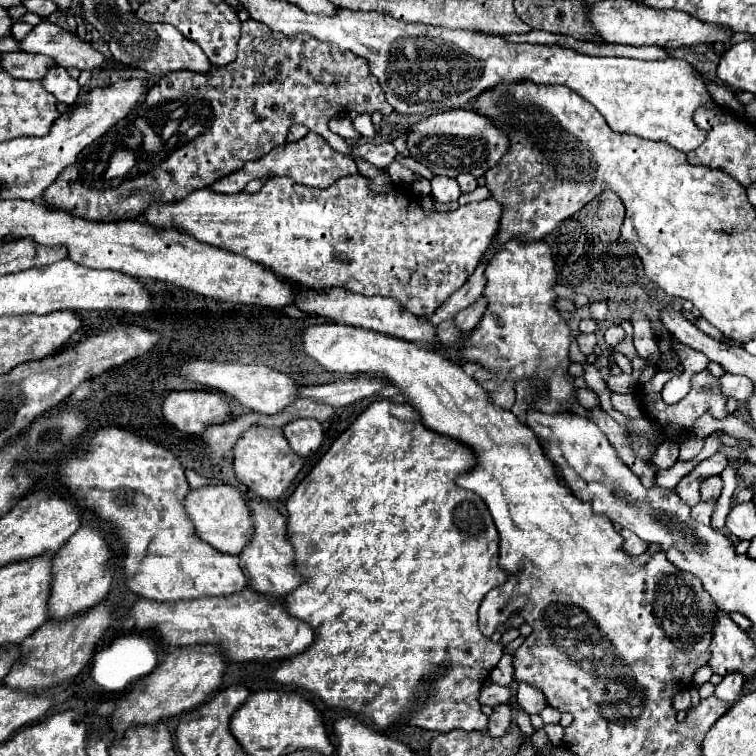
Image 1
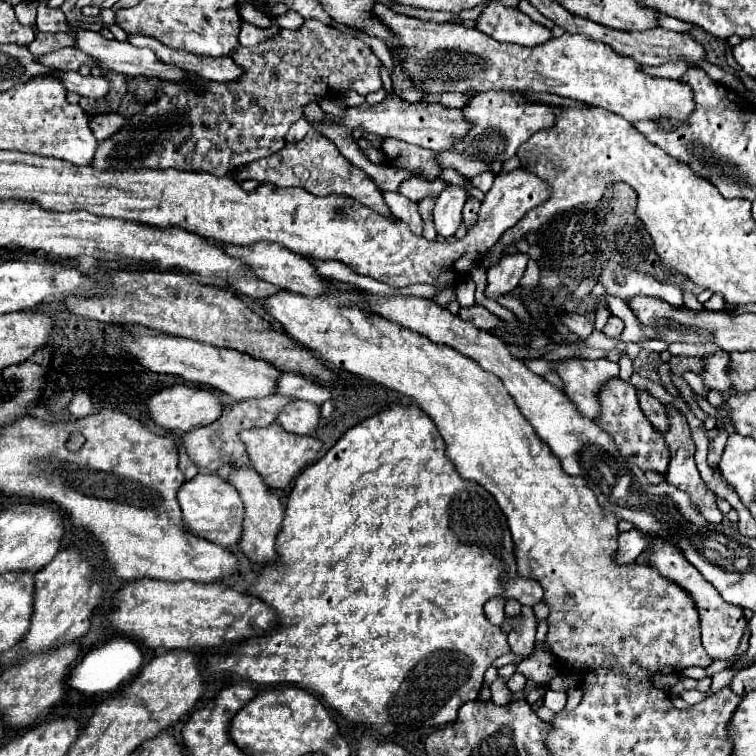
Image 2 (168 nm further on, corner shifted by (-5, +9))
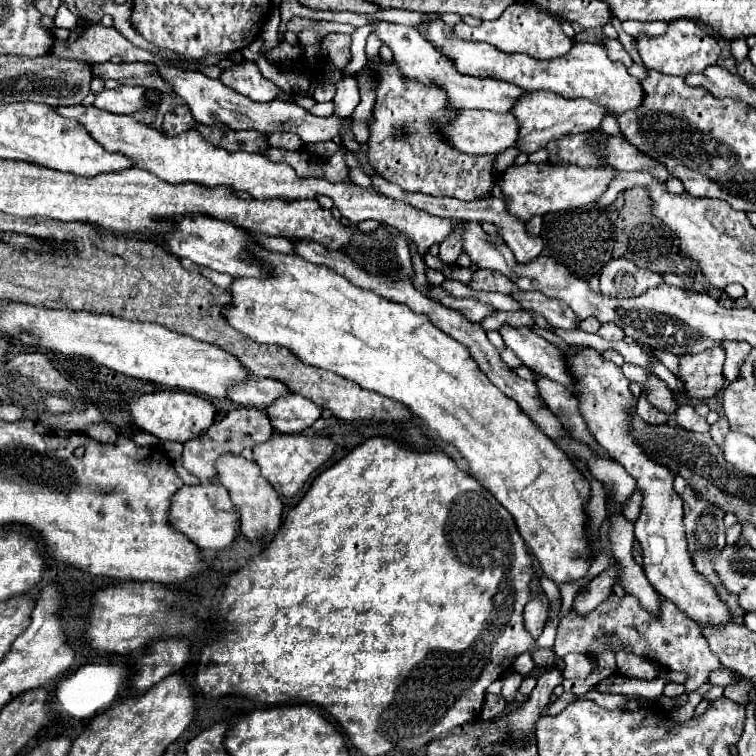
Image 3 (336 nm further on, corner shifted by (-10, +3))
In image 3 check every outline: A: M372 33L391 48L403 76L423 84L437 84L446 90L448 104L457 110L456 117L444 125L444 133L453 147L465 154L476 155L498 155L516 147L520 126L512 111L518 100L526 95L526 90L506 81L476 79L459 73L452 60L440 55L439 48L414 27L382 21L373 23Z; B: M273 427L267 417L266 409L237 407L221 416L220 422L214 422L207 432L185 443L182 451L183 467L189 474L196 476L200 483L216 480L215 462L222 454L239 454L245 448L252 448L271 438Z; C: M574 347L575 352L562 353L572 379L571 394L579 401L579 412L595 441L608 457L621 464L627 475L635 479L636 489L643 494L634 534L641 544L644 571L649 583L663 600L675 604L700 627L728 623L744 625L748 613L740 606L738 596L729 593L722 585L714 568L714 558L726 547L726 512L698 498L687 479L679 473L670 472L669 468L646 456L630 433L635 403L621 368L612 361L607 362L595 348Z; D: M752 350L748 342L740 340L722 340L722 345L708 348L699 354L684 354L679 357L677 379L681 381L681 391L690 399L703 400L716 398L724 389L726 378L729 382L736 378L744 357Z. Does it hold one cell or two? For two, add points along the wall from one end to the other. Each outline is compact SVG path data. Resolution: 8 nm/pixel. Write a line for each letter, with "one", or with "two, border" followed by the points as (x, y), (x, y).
A: two, border (457, 110), (476, 108), (511, 113)
B: one
C: two, border (675, 474), (673, 489), (682, 504), (687, 554), (695, 570), (726, 606), (731, 622)
D: two, border (722, 345), (721, 347), (725, 355), (722, 366), (724, 377)

